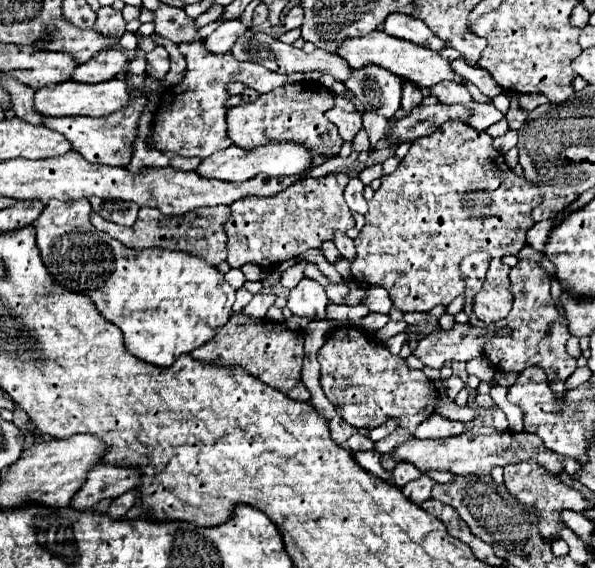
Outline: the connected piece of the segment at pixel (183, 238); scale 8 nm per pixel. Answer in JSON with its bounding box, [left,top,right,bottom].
[91,206,229,266]

